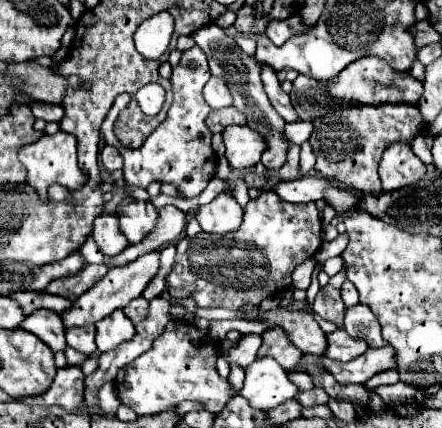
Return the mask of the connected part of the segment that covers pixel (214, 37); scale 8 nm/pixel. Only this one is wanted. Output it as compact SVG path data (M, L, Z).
M209 24L209 26L201 28L201 32L195 32L193 38L195 38L197 46L207 54L211 74L225 80L225 84L227 84L227 88L231 90L231 96L233 96L233 106L239 112L245 114L247 126L257 130L259 134L263 134L263 138L267 142L267 150L263 152L261 162L265 164L265 168L269 168L269 170L281 168L285 164L285 160L287 160L287 150L289 150L289 142L285 138L285 120L281 120L281 116L275 112L269 98L265 96L265 88L263 88L263 82L261 82L261 66L257 64L257 60L247 56L233 42L233 38L227 36L215 24Z

